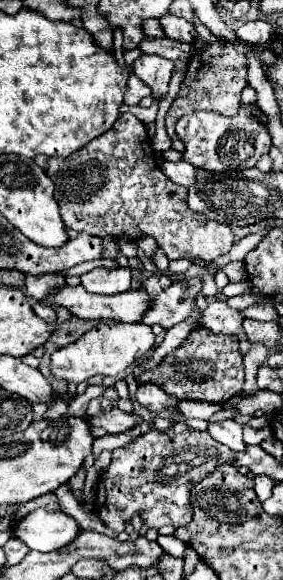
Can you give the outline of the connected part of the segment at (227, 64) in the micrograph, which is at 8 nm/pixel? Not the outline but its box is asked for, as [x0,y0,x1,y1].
[167,44,247,152]

